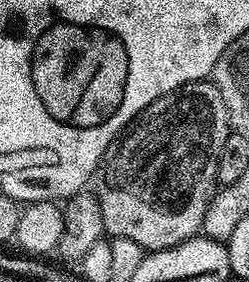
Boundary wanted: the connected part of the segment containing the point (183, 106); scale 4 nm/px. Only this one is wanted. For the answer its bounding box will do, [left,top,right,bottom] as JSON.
[92,81,232,252]

